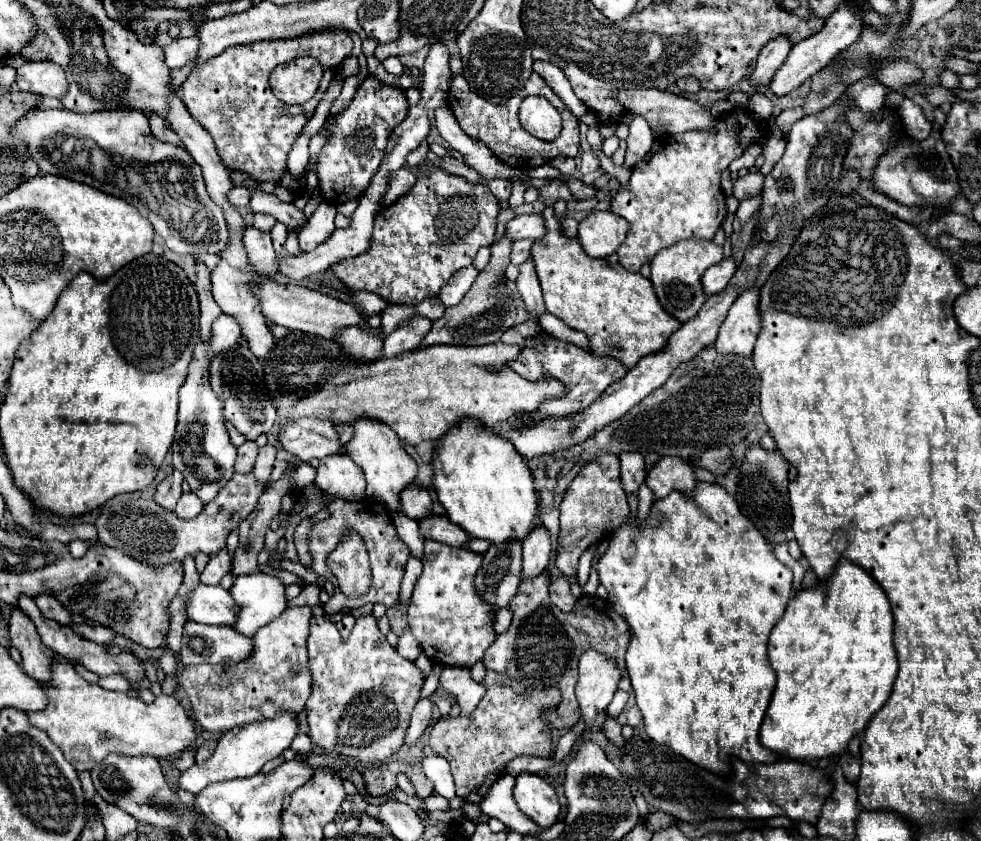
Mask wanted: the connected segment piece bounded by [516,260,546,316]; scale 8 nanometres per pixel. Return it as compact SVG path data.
M526 260L520 266L520 276L516 280L516 286L518 286L520 296L526 302L526 308L530 312L534 312L536 316L540 316L546 310L546 306L544 306L544 300L542 300L542 288L540 288L536 268L534 268L532 260Z

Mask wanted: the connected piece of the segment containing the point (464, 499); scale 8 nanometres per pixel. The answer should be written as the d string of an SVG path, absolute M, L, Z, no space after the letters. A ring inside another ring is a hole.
M464 420L464 424L456 424L448 436L442 436L438 446L434 448L432 458L434 478L432 488L440 504L446 508L448 518L464 528L472 538L486 538L492 544L508 542L512 538L526 538L534 528L534 518L538 516L538 498L532 484L532 474L524 462L524 458L504 440L504 436L496 436L496 432L488 428L480 428L476 420Z

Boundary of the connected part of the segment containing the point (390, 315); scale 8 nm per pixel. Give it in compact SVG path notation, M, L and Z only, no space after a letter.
M398 304L398 306L388 306L382 314L382 330L388 336L392 332L392 328L396 328L402 320L408 320L412 316L416 316L418 312L414 310L414 306L406 306L406 304Z

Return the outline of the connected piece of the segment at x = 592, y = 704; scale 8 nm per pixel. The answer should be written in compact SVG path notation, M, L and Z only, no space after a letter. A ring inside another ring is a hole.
M596 650L584 652L578 670L580 678L576 684L576 698L580 702L580 712L586 720L586 726L592 726L592 722L606 712L622 674L614 658Z

